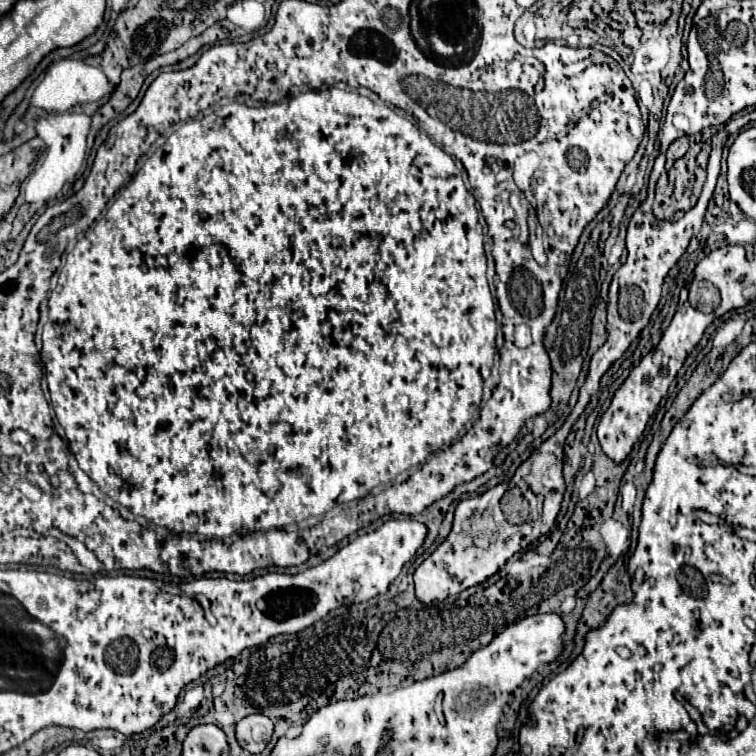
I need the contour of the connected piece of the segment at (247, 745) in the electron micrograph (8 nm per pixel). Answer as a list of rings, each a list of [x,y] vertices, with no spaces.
[[[248,715],[236,723],[236,739],[242,749],[262,753],[272,737],[272,721],[266,715]]]

